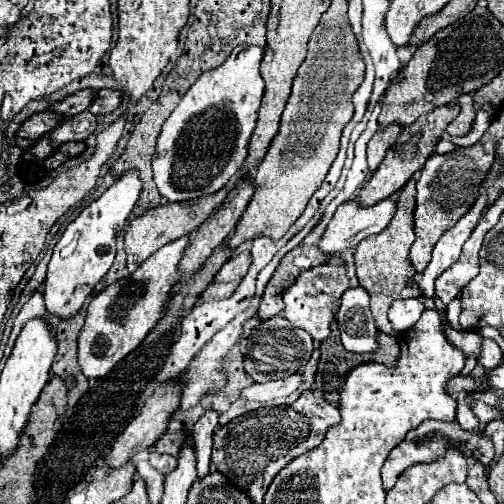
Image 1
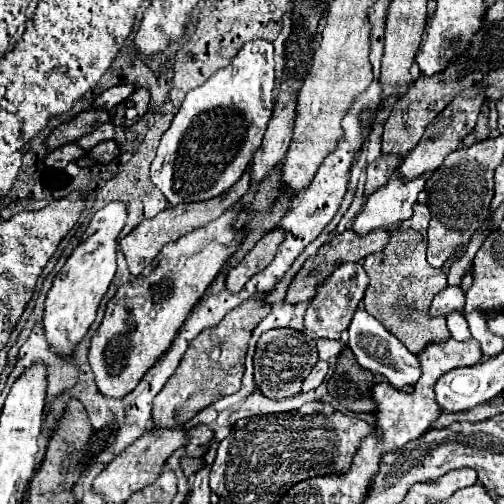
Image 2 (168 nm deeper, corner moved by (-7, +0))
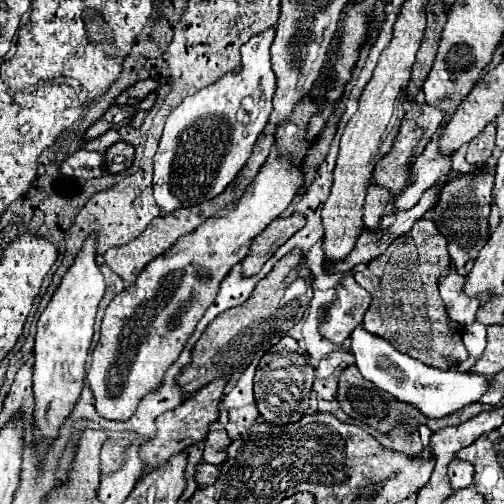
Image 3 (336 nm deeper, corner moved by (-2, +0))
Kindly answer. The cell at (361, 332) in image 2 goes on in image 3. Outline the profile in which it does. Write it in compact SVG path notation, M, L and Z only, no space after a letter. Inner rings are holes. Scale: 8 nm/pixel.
M355 327L351 333L351 353L355 357L355 365L359 367L361 375L375 383L379 389L391 393L399 401L415 405L425 417L439 419L453 411L459 411L471 403L477 403L483 393L489 389L489 377L473 371L457 371L451 369L435 369L427 367L421 361L409 357L407 353L401 353L393 349L383 337L375 337L373 333L363 331L361 327Z

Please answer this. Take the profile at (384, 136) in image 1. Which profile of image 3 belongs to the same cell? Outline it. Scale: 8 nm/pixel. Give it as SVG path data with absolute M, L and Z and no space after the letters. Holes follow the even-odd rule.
M371 185L367 189L363 205L363 223L367 229L377 229L379 219L391 213L391 199L391 193L387 193L387 189L383 189L381 185Z

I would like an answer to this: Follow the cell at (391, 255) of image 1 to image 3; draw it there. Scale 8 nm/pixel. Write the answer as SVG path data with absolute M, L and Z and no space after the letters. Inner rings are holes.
M423 217L415 221L409 233L397 237L383 255L355 273L355 281L371 295L371 305L363 315L363 329L385 337L397 351L439 369L447 369L447 361L467 359L467 349L461 341L463 329L457 329L447 317L439 297L439 281L451 267L445 245L447 241L433 221Z

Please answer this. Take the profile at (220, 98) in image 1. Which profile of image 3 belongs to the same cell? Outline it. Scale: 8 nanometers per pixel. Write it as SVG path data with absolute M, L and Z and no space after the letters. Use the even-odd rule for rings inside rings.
M267 29L251 37L241 47L241 67L237 71L225 73L221 81L215 81L203 87L199 93L185 97L181 105L167 117L163 137L159 141L159 149L153 157L153 195L163 213L171 213L179 207L193 207L217 197L243 169L259 133L265 129L269 115L273 111L271 99L275 93L275 75L269 57L269 47L273 43L273 37L275 37L273 29Z

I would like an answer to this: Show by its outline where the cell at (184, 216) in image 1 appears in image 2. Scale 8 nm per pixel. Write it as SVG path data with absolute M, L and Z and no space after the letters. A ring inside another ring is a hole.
M250 171L244 173L244 177L240 177L240 181L228 193L224 193L224 197L214 197L212 201L204 201L204 203L184 203L184 205L168 207L162 213L158 213L154 219L144 219L132 233L128 233L124 239L120 239L120 251L126 257L130 273L134 277L138 277L142 273L142 269L162 251L164 245L180 239L182 235L194 231L194 229L210 223L218 215L222 215L226 209L230 209L232 205L236 205L242 199L242 195L248 191L248 187L250 187Z

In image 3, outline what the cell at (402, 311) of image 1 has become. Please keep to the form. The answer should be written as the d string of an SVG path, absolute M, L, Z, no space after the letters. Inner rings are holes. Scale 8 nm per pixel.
M453 267L449 269L449 275L443 277L441 281L441 299L445 303L445 309L447 309L447 315L457 321L459 325L463 327L469 327L477 321L477 309L479 309L479 299L473 299L473 297L467 297L463 293L463 283L465 283L465 277L459 275Z

